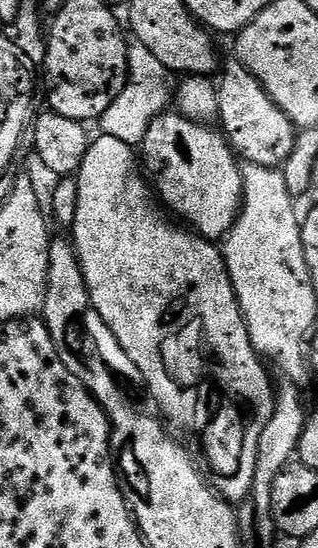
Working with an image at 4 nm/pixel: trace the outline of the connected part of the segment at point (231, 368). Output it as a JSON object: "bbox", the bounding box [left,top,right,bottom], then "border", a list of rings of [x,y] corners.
{"bbox":[71,134,275,502],"border":[[[104,134],[98,135],[98,137],[98,140],[96,137],[90,143],[81,168],[75,173],[79,190],[79,210],[75,210],[75,222],[71,226],[71,232],[73,232],[71,239],[73,247],[77,249],[77,257],[81,259],[81,269],[83,278],[87,282],[92,311],[94,313],[97,311],[101,315],[102,322],[109,327],[110,334],[117,339],[117,344],[125,351],[126,358],[137,367],[138,374],[145,379],[145,384],[149,387],[154,402],[157,403],[158,410],[156,409],[156,411],[163,417],[164,423],[170,429],[178,428],[181,432],[201,432],[201,444],[205,447],[205,460],[209,463],[210,470],[213,471],[211,483],[217,495],[230,502],[248,501],[252,490],[252,480],[255,478],[259,438],[262,437],[264,427],[267,426],[267,422],[272,416],[275,384],[273,380],[269,381],[269,376],[265,373],[264,368],[266,365],[261,356],[252,348],[249,331],[245,325],[245,315],[241,313],[241,307],[225,265],[225,253],[214,241],[207,240],[200,234],[194,234],[184,227],[176,228],[172,224],[174,221],[159,207],[154,189],[151,187],[150,181],[143,175],[143,168],[139,163],[139,156],[134,145],[119,142],[119,138],[111,138]]]}

